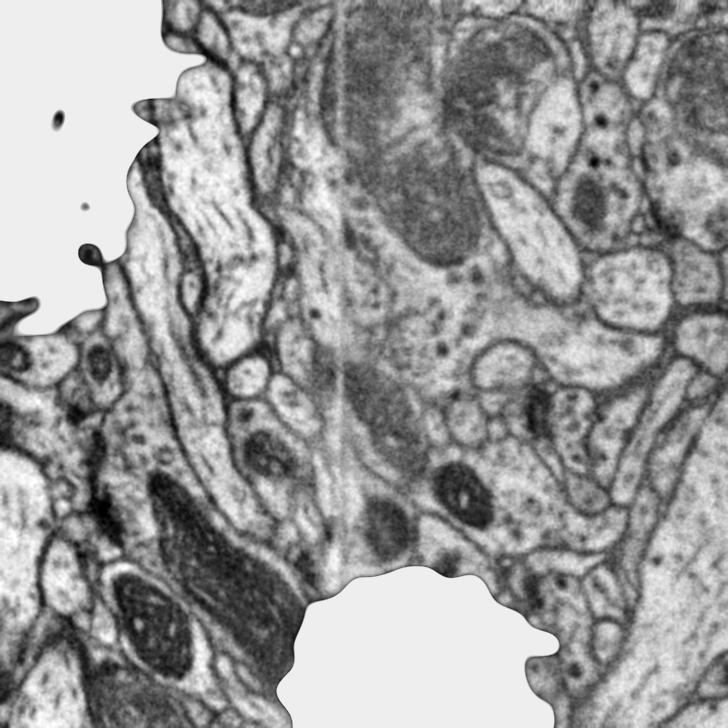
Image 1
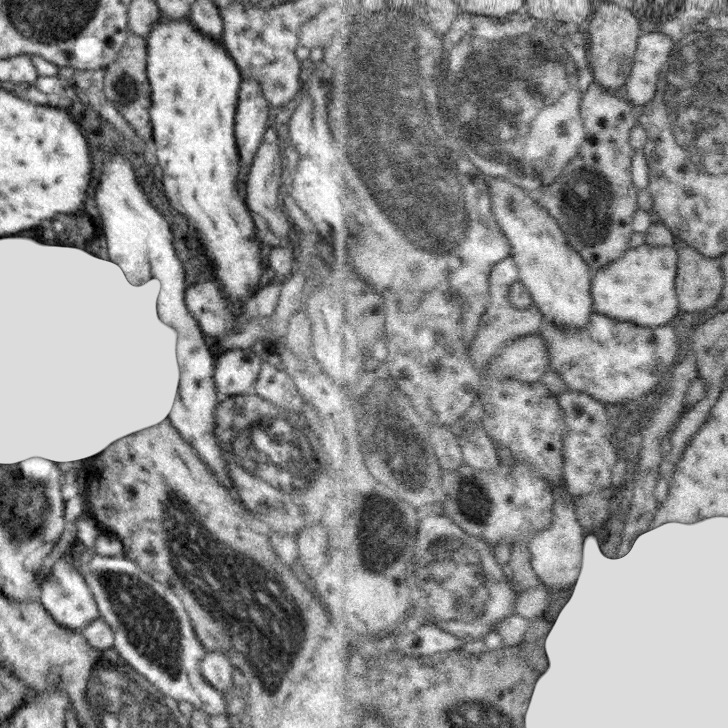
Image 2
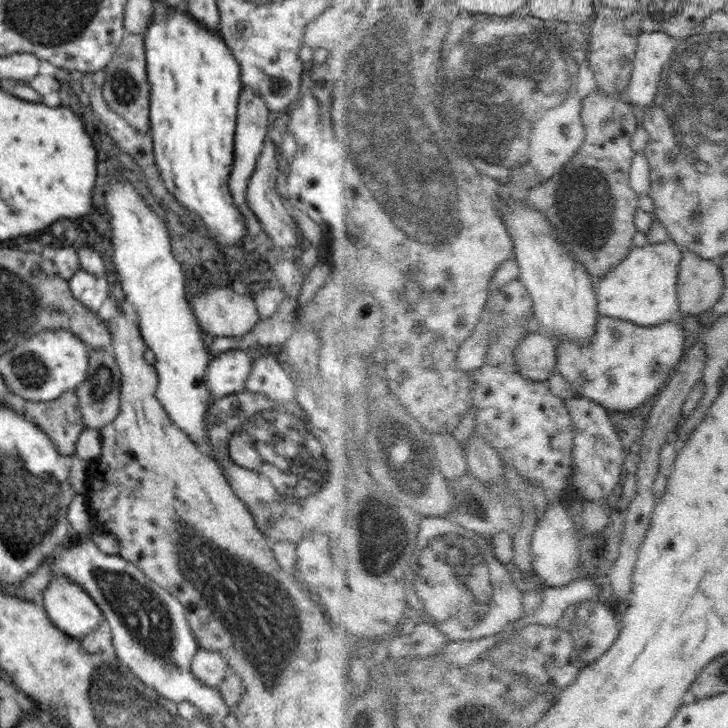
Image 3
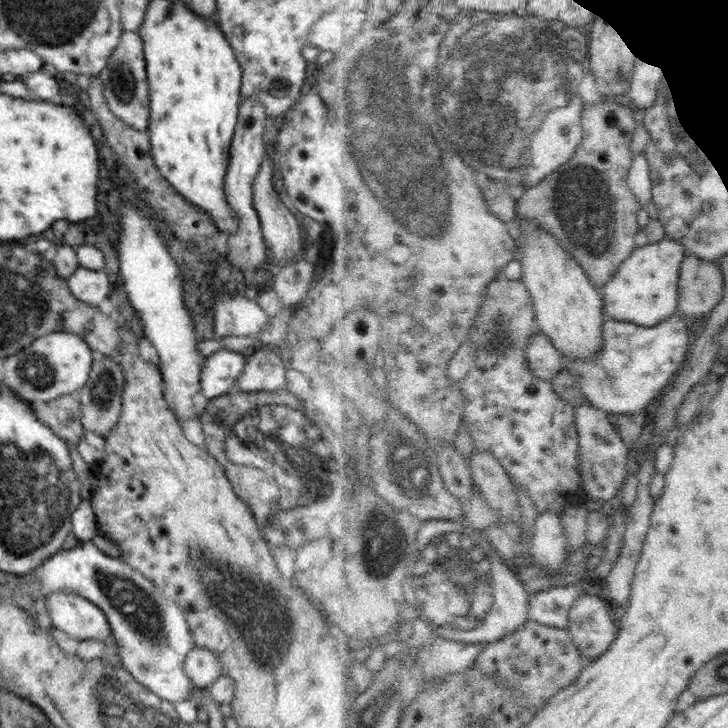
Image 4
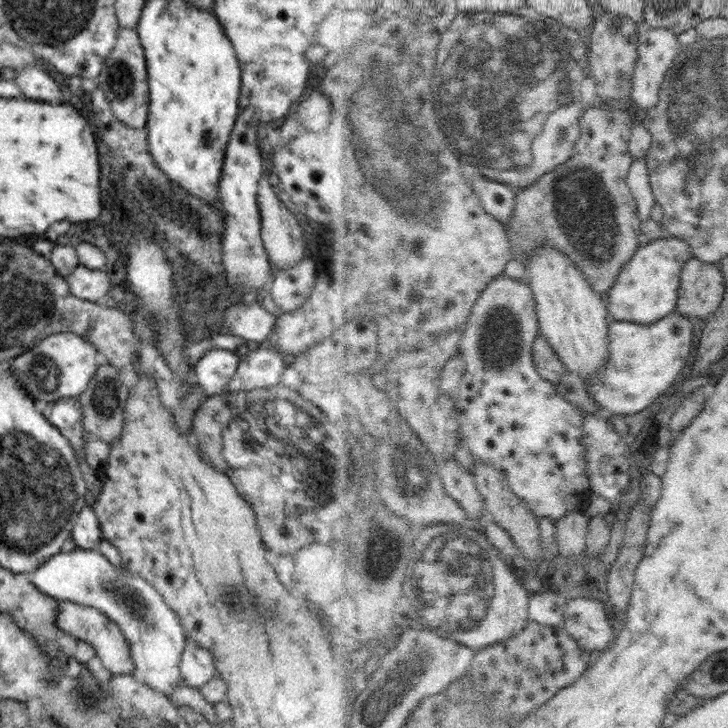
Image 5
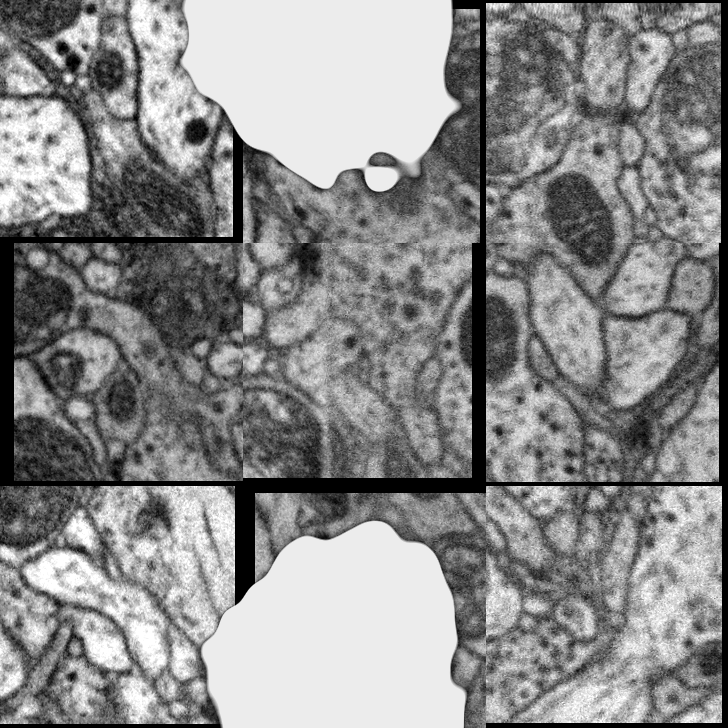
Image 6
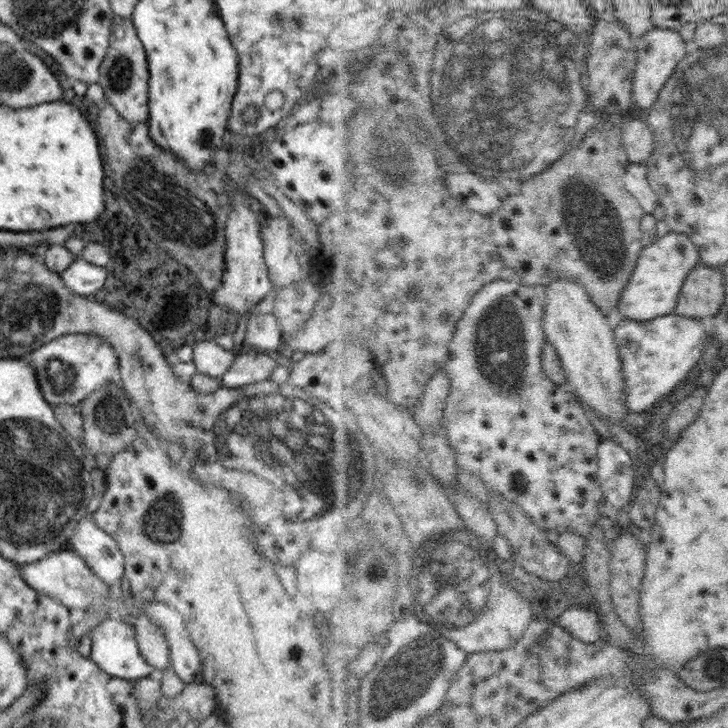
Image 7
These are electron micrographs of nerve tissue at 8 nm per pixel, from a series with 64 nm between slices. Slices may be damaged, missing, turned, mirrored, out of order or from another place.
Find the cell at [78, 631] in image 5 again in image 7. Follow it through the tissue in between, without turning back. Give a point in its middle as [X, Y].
[115, 648]

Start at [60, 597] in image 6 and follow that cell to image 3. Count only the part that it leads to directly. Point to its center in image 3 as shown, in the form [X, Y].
[151, 634]

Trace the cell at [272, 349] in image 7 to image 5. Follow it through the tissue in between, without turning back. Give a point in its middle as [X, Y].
[250, 322]

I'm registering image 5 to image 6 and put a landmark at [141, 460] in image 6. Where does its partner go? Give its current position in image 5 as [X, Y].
[128, 465]

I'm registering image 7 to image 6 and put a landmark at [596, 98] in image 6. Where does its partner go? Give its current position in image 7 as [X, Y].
[603, 95]

